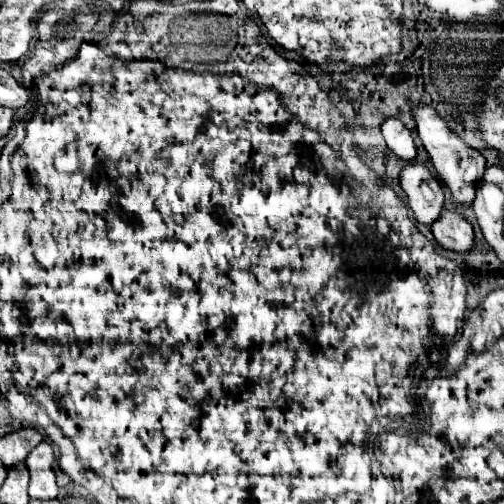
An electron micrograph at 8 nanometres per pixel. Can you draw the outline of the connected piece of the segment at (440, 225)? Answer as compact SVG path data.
M444 209L430 229L438 245L444 249L468 251L474 245L472 225L456 209Z

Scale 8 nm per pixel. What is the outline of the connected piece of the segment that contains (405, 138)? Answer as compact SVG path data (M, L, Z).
M386 117L380 131L382 131L384 139L386 139L388 149L394 151L400 159L410 161L410 159L416 157L416 145L412 141L412 135L410 135L408 127L402 121Z

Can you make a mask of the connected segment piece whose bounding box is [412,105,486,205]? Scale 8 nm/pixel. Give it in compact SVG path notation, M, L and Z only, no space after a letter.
M416 105L416 107L412 107L412 117L416 121L418 137L422 139L424 149L428 151L440 181L452 191L452 201L456 205L472 203L474 187L480 181L480 177L484 175L484 167L486 167L486 159L482 157L482 153L472 149L472 147L468 147L462 141L462 137L448 127L446 119L436 109L432 109L430 105Z

